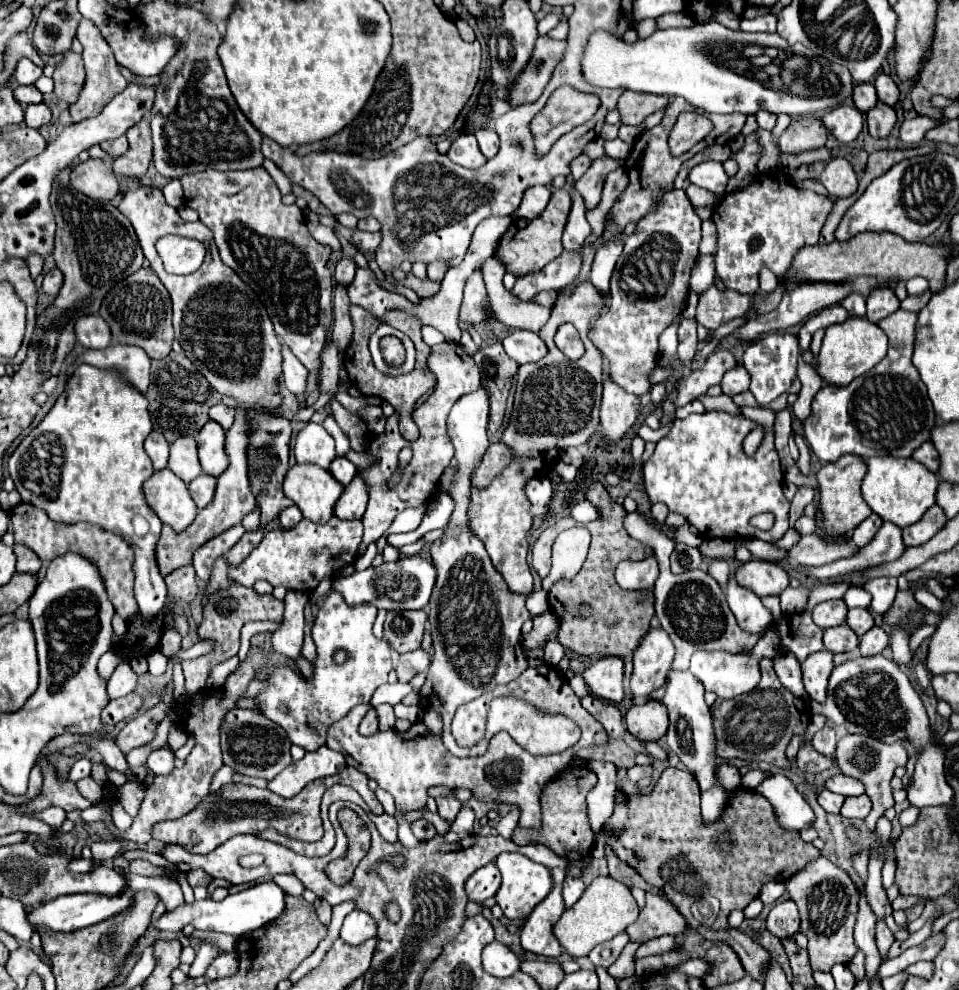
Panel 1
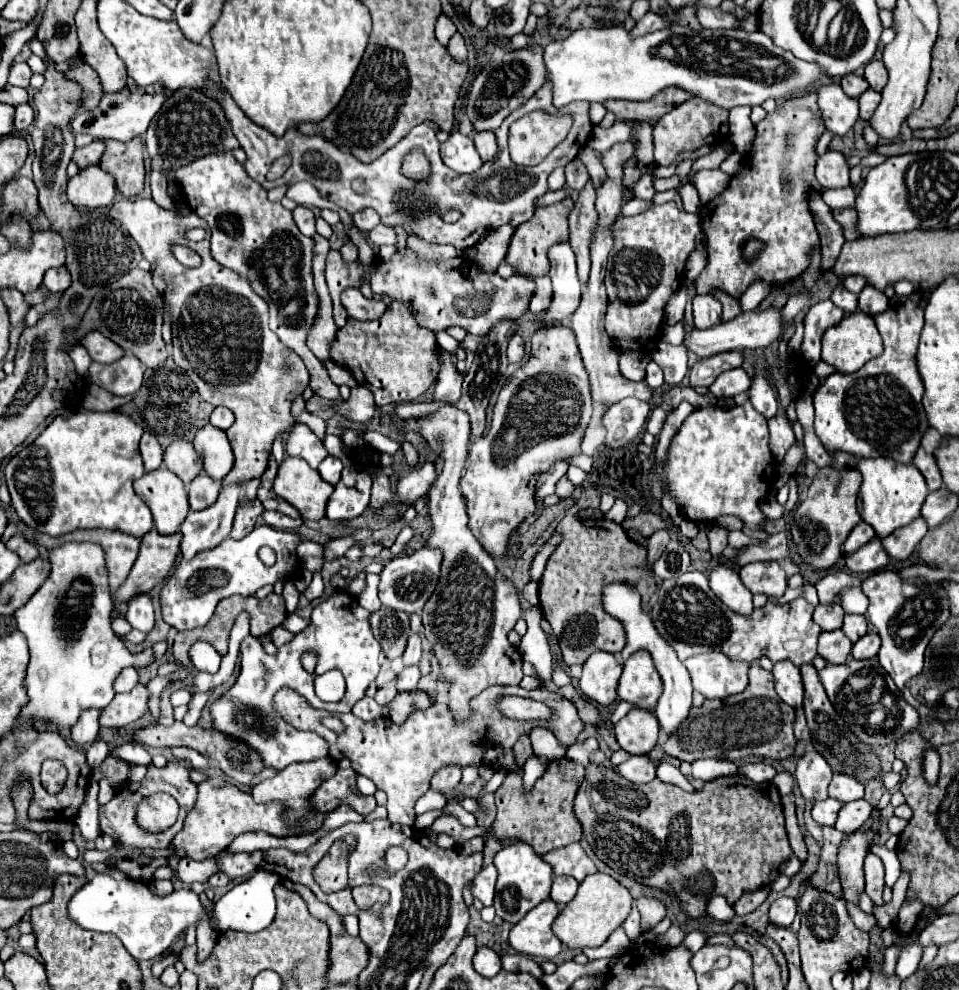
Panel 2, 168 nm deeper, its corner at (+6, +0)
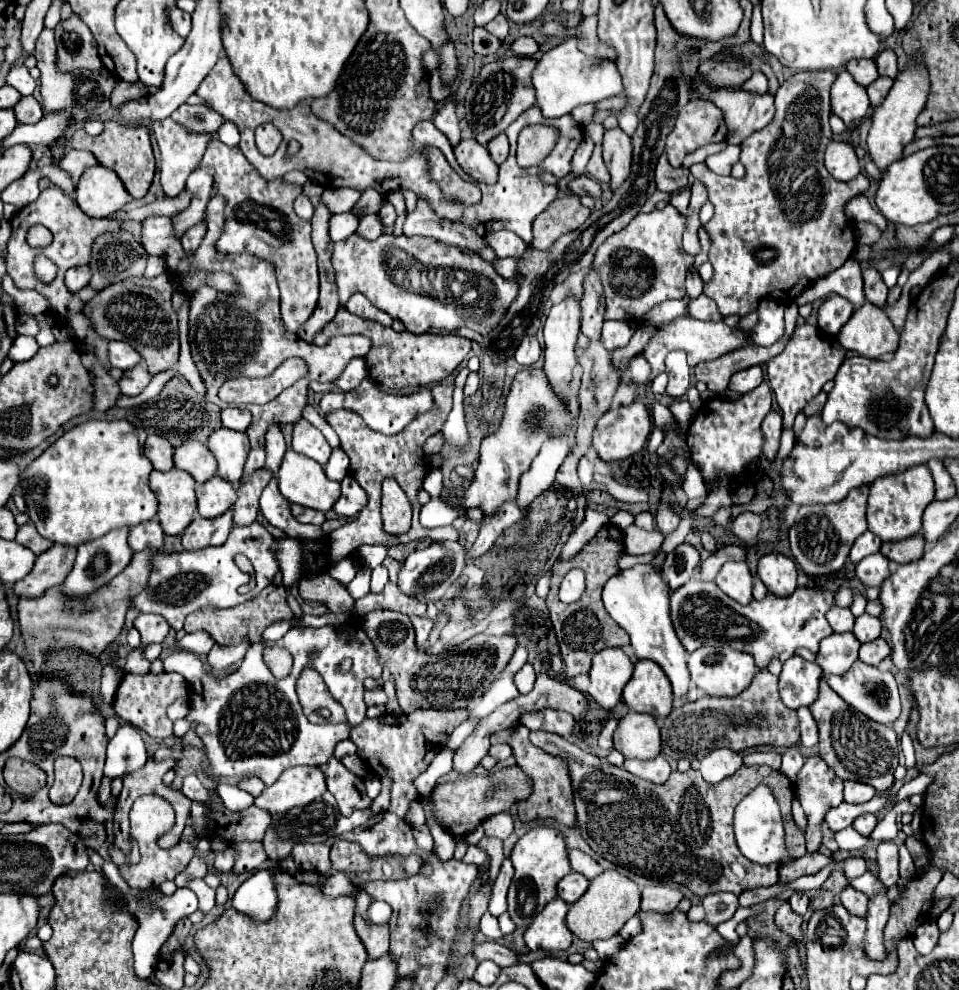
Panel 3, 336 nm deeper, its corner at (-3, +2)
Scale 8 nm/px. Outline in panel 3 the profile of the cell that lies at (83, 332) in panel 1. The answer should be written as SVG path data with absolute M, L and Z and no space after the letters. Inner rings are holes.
M111 340L109 342L109 362L115 368L129 370L131 366L139 364L141 358L139 358L139 354L127 342L115 342L115 340Z

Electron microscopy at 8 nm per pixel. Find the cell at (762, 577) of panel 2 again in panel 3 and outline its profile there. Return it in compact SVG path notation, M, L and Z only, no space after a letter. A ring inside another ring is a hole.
M779 552L761 556L757 566L757 576L767 586L767 590L775 596L787 598L795 592L795 586L797 586L795 562Z

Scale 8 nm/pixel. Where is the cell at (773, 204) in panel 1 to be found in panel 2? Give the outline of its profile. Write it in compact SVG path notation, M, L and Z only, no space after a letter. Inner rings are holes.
M808 92L804 96L784 100L776 106L772 114L758 122L756 138L752 142L752 150L744 158L742 170L732 176L728 188L720 196L710 200L710 204L702 206L702 232L706 238L708 264L694 282L698 294L722 290L732 298L740 298L746 288L756 280L768 282L770 286L780 286L796 280L810 266L810 254L820 244L820 238L808 200L810 192L824 192L824 188L814 178L816 142L824 132L822 114L816 104L816 98L816 92Z

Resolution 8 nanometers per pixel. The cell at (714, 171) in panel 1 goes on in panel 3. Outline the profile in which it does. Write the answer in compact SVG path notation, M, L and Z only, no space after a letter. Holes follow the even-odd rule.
M729 144L723 152L709 156L705 164L709 166L709 170L713 170L719 176L731 176L731 168L739 160L739 152L741 152L741 146Z

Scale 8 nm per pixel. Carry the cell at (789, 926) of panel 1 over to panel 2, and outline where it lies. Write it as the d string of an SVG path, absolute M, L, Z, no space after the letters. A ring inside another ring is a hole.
M778 898L770 906L770 922L788 928L796 916L796 900L794 898Z

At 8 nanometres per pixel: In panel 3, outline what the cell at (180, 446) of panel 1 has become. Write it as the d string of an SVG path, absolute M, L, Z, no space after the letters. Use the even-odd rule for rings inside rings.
M187 440L179 448L175 448L175 468L189 472L199 484L213 478L217 472L215 458L209 452L209 448L201 442Z

